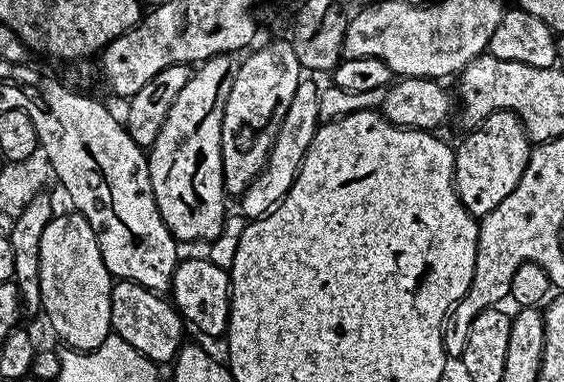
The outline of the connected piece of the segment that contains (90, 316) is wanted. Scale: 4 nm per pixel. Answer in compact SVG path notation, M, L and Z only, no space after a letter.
M75 211L55 214L45 226L40 241L40 287L42 311L53 331L71 350L91 351L111 334L111 289L113 276L104 265L95 231Z

